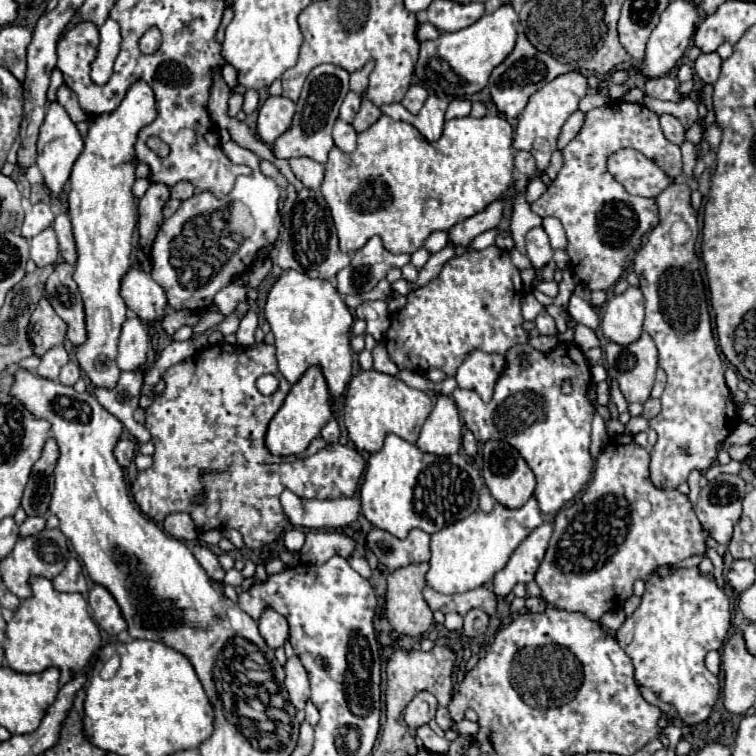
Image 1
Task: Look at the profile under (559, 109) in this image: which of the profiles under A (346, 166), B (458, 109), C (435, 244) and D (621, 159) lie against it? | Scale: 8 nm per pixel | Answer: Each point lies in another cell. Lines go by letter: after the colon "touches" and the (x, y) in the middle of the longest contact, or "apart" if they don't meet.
A: touches (513, 137)
B: apart
C: apart
D: apart

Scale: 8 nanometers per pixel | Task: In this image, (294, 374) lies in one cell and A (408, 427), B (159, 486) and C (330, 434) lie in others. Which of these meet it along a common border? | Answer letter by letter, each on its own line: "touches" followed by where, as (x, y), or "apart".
A: touches (346, 384)
B: touches (278, 366)
C: apart

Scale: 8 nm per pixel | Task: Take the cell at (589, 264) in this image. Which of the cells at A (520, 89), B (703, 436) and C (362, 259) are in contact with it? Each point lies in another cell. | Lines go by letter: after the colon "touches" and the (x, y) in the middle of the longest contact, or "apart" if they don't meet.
A: apart
B: touches (649, 231)
C: apart

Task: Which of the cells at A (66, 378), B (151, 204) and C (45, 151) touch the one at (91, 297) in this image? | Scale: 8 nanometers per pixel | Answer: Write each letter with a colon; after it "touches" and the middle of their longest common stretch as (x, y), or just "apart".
A: touches (79, 366)
B: touches (136, 213)
C: touches (75, 161)

